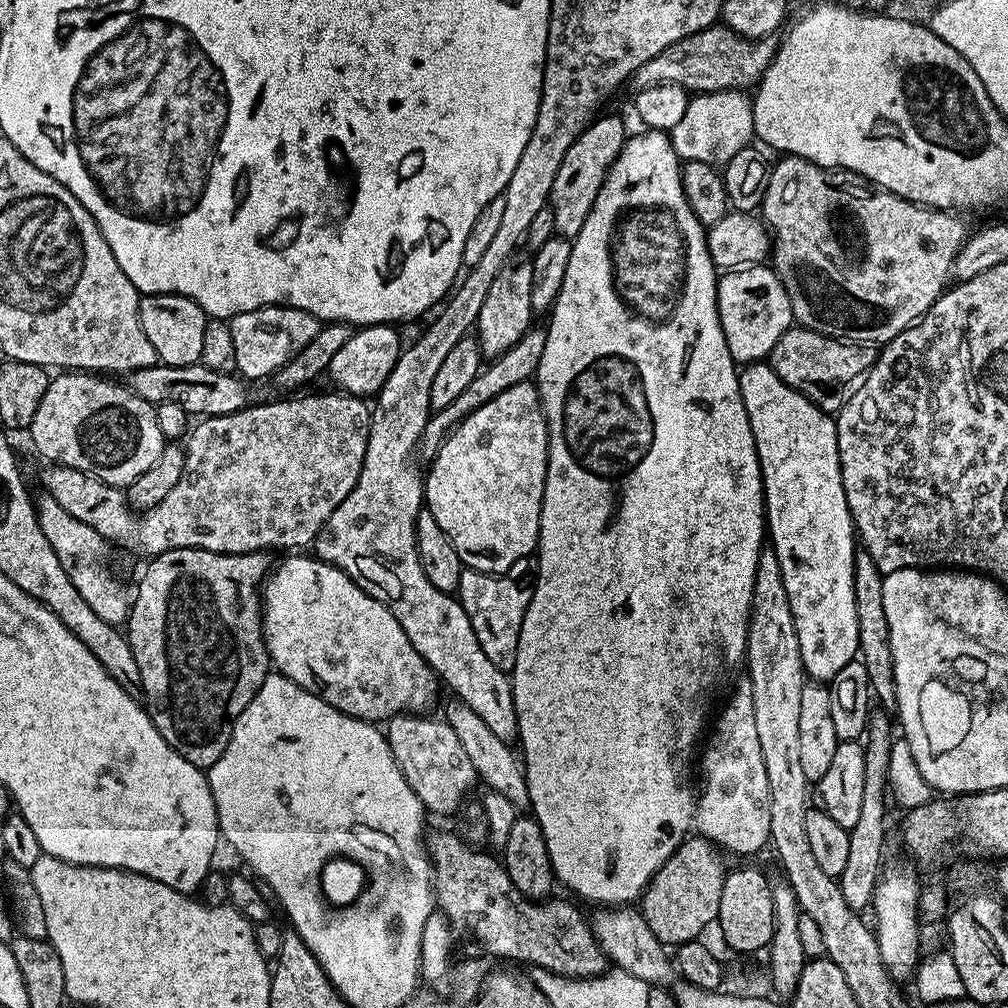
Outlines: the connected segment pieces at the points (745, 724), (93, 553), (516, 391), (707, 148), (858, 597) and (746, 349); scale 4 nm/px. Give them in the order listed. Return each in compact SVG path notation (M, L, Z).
M743 683L737 686L736 693L720 712L720 721L716 724L720 732L703 741L698 756L700 792L698 788L694 800L694 828L705 840L712 841L721 849L729 848L746 856L769 847L772 839L772 791L766 774L766 761L762 758L758 721L754 718L752 685Z
M47 494L37 495L34 500L36 506L36 517L38 526L42 526L42 534L46 534L46 542L54 549L54 554L58 554L58 562L62 562L62 570L70 578L72 585L86 598L90 610L102 618L102 622L117 626L127 625L128 616L132 613L133 593L128 592L128 588L116 577L116 572L108 568L112 564L112 552L109 541L105 540L98 530L86 526L86 522L78 522L78 518L73 518L67 510L62 510L54 498Z
M535 383L510 386L498 398L490 398L486 406L474 410L474 414L449 432L430 464L432 469L426 472L424 482L425 505L434 514L434 522L454 542L454 550L458 550L458 558L465 568L508 574L519 560L537 551L548 469L548 419L544 417L544 404Z
M743 91L702 92L693 95L686 106L686 115L671 130L672 145L681 161L697 160L723 166L738 150L749 147L754 140L752 100Z
M860 550L855 558L855 602L858 610L859 628L859 659L866 666L866 674L870 674L871 691L880 699L880 708L885 713L896 712L898 706L898 690L894 682L894 650L890 650L889 626L886 621L886 610L882 603L883 573L878 570L877 564L866 551Z
M749 266L725 271L716 286L716 301L726 346L733 361L740 366L771 357L778 338L782 338L785 330L794 324L790 298L775 271L768 266Z

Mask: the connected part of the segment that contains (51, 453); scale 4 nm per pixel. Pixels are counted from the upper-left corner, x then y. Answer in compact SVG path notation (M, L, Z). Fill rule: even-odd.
M80 370L53 375L48 381L46 394L42 394L38 414L34 414L30 435L33 446L45 456L45 461L82 470L107 484L127 486L146 474L146 470L150 470L150 466L160 460L166 441L162 430L158 430L158 418L153 404L135 396L131 387L124 385L123 388L108 380L111 379L85 374Z

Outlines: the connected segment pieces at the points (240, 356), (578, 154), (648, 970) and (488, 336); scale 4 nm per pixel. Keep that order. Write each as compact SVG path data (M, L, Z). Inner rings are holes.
M283 306L259 308L233 316L230 321L230 334L234 338L235 371L249 381L260 380L263 376L271 377L282 366L286 366L290 358L310 346L314 334L318 334L321 327L321 321L310 313Z
M603 116L593 119L584 133L576 139L574 146L566 150L566 158L562 158L562 166L558 166L558 178L554 178L550 207L554 209L557 233L565 238L574 238L582 230L608 171L624 149L626 131L624 132L623 122L616 116Z
M604 906L596 917L591 917L590 923L597 942L607 959L619 971L630 974L634 978L642 978L649 986L671 985L674 964L670 952L665 945L654 938L654 930L646 926L643 912L632 906Z
M513 258L498 270L494 283L490 286L489 292L482 305L482 311L476 319L474 335L480 341L480 348L484 351L485 357L495 358L506 354L522 334L526 334L534 324L534 313L532 311L531 299L534 295L534 269L531 259Z

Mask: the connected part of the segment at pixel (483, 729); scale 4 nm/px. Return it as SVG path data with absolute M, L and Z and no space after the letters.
M449 699L445 706L443 719L451 723L454 734L458 734L458 742L462 742L462 750L466 750L470 762L474 762L474 770L477 777L485 784L485 789L498 793L502 798L509 800L518 810L527 809L530 804L528 797L528 780L524 776L524 766L519 755L512 753L513 745L507 740L498 738L470 706L466 706L461 700Z

